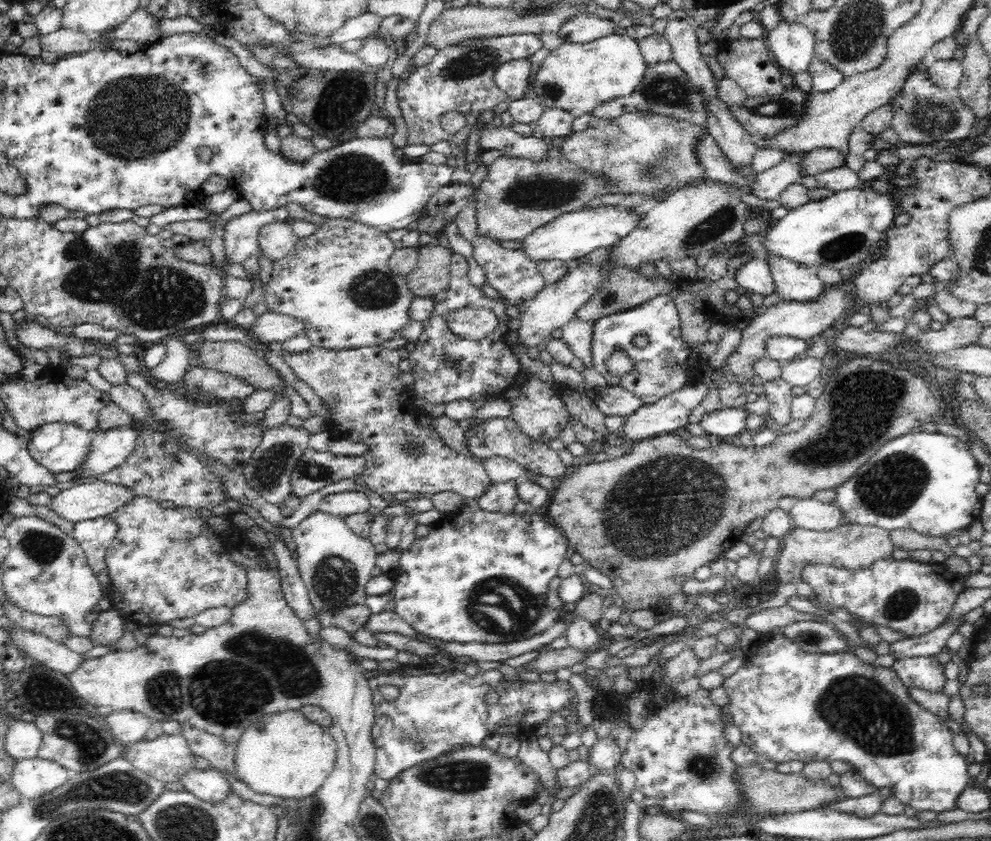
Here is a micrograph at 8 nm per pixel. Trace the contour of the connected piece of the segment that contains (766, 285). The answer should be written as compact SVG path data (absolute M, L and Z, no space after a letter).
M753 257L736 270L738 284L752 293L768 296L774 292L771 270L766 260Z

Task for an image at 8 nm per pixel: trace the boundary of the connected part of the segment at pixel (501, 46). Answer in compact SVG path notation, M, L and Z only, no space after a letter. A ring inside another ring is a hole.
M513 34L490 37L470 45L447 46L437 50L431 62L417 67L402 80L396 89L398 106L408 127L409 146L432 146L448 141L456 148L462 146L474 130L479 115L507 100L506 94L495 83L495 68L508 61L528 59L542 48L540 35ZM454 110L466 116L466 126L456 134L448 134L441 126L441 116Z

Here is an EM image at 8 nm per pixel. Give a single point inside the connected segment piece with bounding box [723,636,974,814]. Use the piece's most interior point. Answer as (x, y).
(789, 704)

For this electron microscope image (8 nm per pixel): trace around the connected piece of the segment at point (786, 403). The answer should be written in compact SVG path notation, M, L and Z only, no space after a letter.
M781 376L777 379L771 381L764 381L764 390L766 393L763 395L770 402L769 404L769 421L777 429L788 424L793 418L791 417L790 404L792 404L793 395L792 395L792 386L786 382Z

